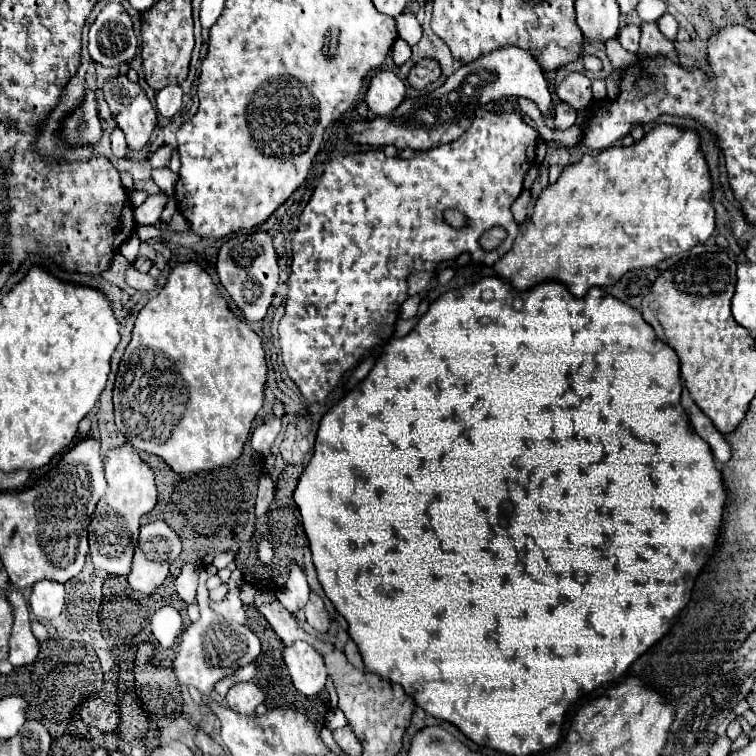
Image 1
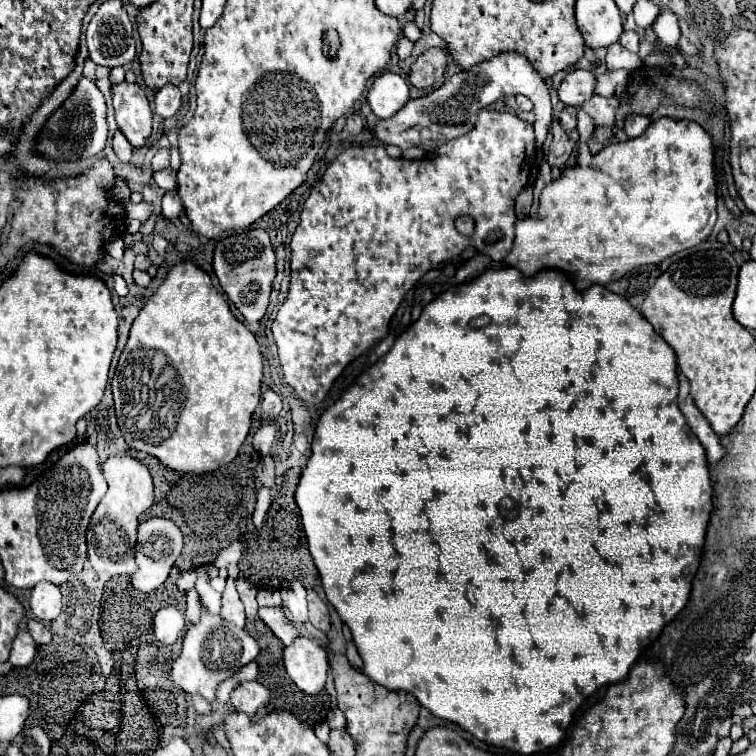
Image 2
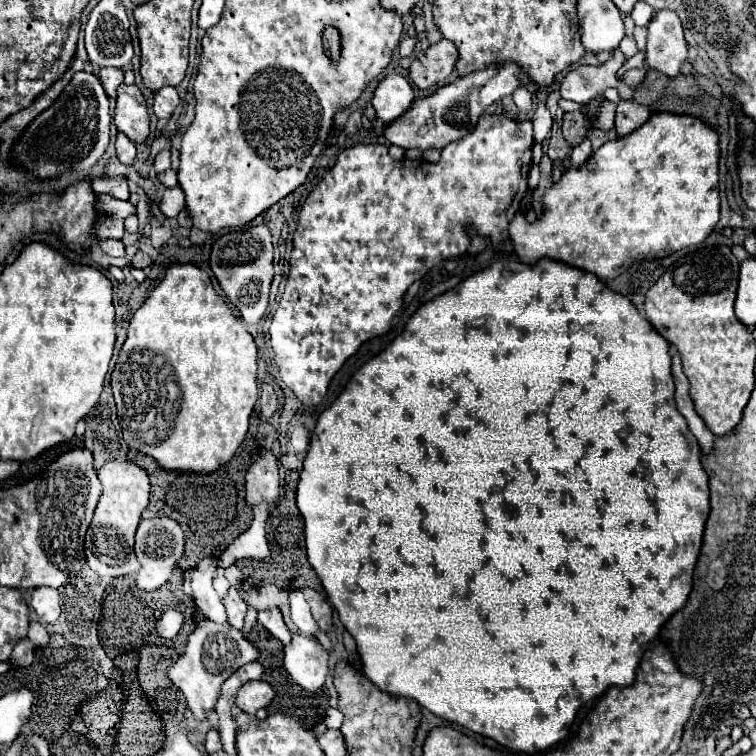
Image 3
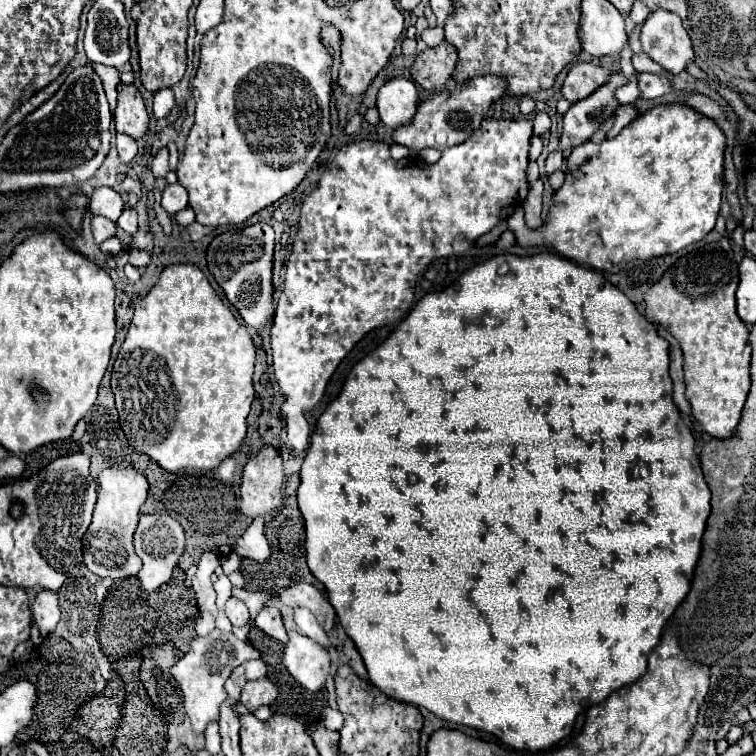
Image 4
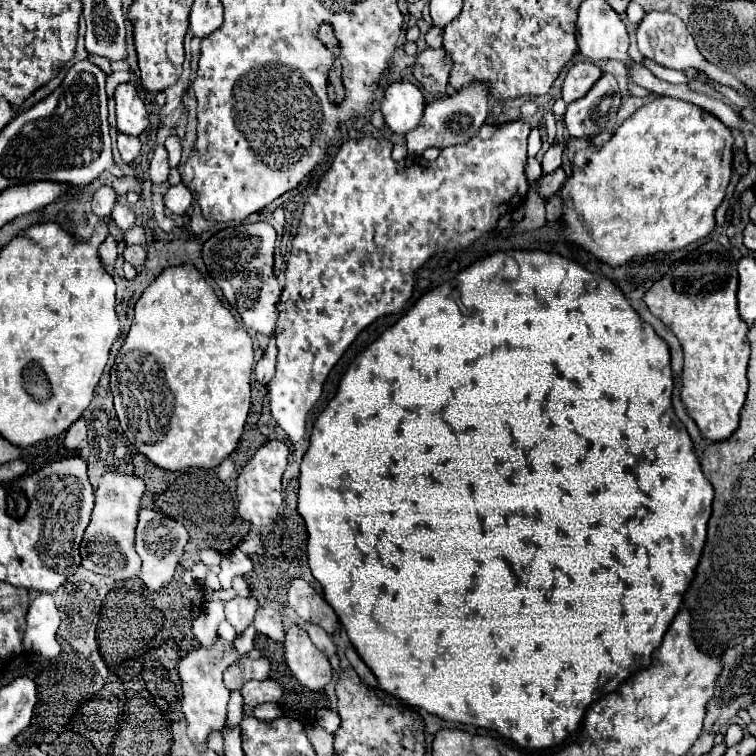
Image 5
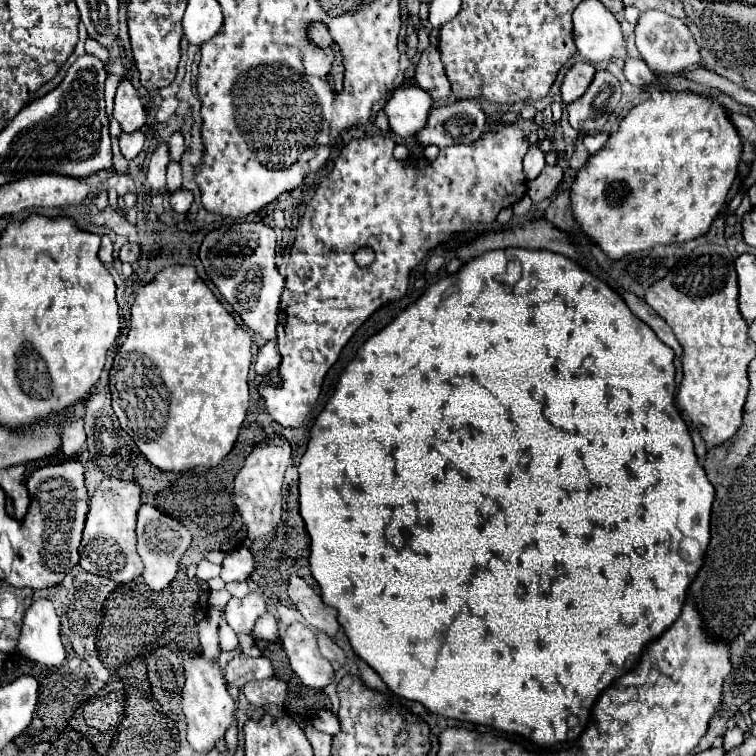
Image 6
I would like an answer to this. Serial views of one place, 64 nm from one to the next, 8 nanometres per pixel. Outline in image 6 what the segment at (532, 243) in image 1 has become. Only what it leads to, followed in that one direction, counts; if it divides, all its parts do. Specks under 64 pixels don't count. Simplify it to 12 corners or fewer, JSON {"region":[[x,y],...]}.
{"region":[[656,90],[572,184],[612,260],[708,232],[742,138]]}

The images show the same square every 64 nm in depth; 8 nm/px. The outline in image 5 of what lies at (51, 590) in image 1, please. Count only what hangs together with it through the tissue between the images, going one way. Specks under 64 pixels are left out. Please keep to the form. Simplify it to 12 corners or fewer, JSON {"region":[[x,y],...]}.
{"region":[[50,594],[28,610],[24,652],[58,660],[60,612]]}

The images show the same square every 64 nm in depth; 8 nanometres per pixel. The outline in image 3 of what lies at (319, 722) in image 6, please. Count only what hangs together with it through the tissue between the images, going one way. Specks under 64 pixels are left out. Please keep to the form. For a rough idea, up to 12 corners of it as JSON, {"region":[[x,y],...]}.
{"region":[[328,708],[324,722],[328,728],[342,726],[342,712]]}

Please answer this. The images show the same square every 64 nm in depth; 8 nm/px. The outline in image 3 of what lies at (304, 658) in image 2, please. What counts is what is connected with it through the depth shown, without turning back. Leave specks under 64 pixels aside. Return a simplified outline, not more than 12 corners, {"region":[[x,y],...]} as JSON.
{"region":[[292,634],[284,668],[316,692],[328,676],[328,652],[316,638]]}

